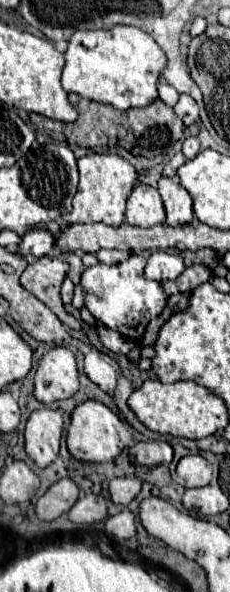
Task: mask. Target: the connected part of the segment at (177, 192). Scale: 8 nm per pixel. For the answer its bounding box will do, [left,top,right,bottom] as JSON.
[159,177,193,227]

